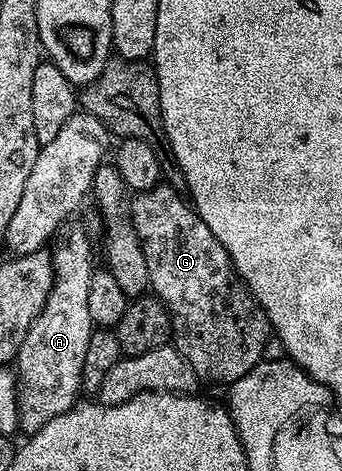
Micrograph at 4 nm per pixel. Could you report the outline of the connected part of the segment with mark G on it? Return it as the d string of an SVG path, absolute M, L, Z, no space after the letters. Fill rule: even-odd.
M159 184L150 190L135 193L130 200L130 222L136 228L136 236L148 260L153 297L158 298L171 313L174 349L180 352L180 356L184 356L184 360L188 360L188 364L192 364L203 383L233 384L240 380L240 376L263 361L265 354L262 353L266 350L266 341L272 338L272 331L270 321L266 319L266 311L234 271L228 252L224 252L224 244L212 236L212 228L200 220L193 205L169 184Z

